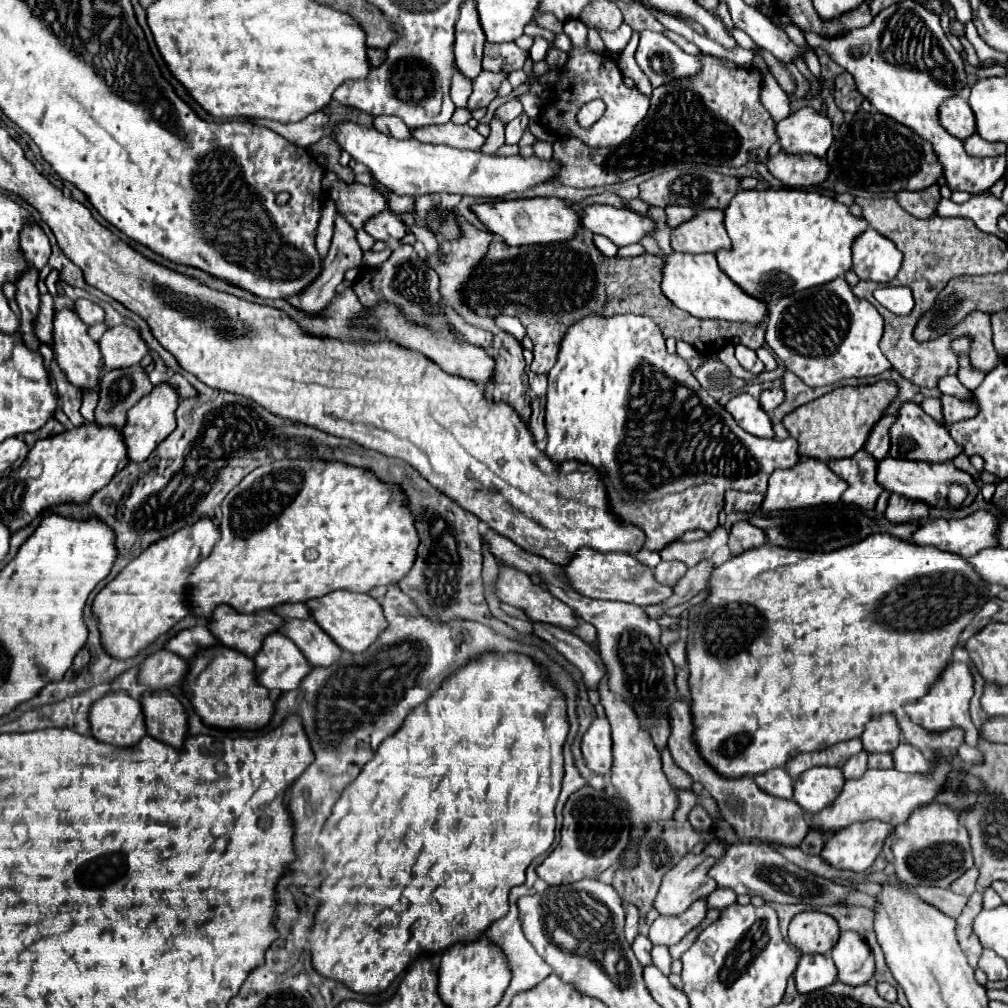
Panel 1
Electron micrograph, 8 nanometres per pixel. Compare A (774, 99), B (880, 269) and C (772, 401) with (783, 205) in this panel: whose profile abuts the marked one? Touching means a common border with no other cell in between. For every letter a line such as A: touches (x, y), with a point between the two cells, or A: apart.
A: apart
B: touches (851, 247)
C: apart

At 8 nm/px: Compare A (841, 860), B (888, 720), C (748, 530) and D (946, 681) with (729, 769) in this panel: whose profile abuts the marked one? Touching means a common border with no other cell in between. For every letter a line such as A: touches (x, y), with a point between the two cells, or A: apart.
A: apart
B: touches (875, 717)
C: touches (750, 548)
D: touches (929, 689)

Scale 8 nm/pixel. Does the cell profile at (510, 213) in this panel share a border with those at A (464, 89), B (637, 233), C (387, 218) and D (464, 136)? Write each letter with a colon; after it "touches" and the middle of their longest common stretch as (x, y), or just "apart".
A: apart
B: touches (580, 220)
C: apart
D: apart

